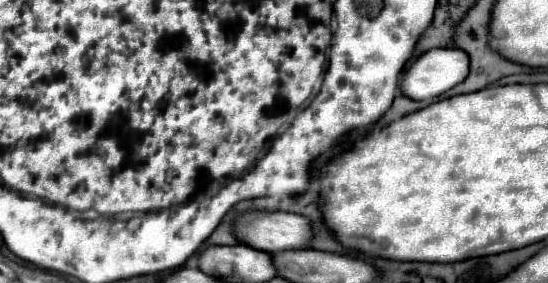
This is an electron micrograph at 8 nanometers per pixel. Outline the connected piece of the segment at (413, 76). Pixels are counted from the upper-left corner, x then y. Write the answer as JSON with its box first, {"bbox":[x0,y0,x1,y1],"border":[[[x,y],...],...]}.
{"bbox":[400,48,468,100],"border":[[[432,48],[424,54],[420,54],[410,68],[406,68],[402,72],[400,78],[400,92],[412,100],[428,100],[428,98],[436,98],[444,92],[448,92],[450,88],[454,88],[456,84],[460,84],[466,76],[468,76],[468,54],[464,50],[458,48]]]}

